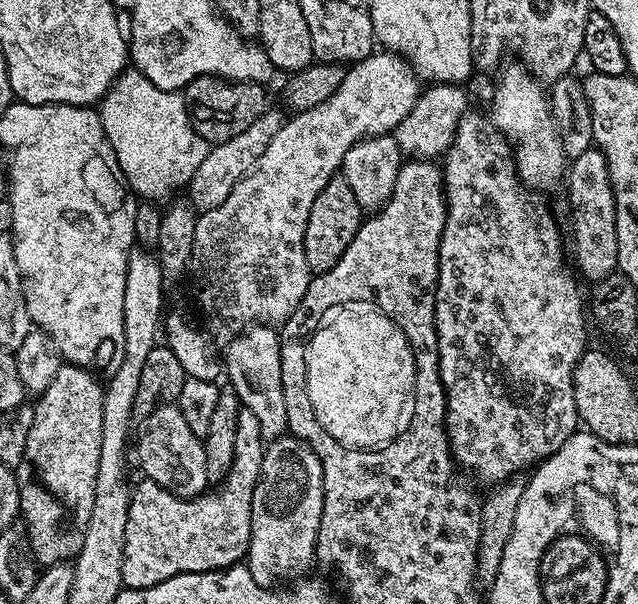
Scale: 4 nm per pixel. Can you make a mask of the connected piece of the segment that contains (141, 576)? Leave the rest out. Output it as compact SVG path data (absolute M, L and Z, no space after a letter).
M242 408L239 414L239 434L235 434L235 458L231 462L229 472L225 475L224 480L220 481L218 492L209 490L201 496L203 506L201 508L201 556L205 556L205 560L197 560L197 504L190 504L187 498L174 496L172 492L161 488L153 480L141 478L138 484L132 489L129 497L129 509L127 510L127 534L125 535L125 545L123 546L123 570L121 571L121 582L125 588L150 588L159 582L163 582L172 576L179 574L187 574L188 572L215 572L218 568L229 568L232 564L242 563L246 559L249 543L251 542L251 494L255 490L255 482L259 480L259 470L263 466L263 454L265 453L266 439L261 432L259 426L259 418L255 418L255 414L251 414L251 410Z

